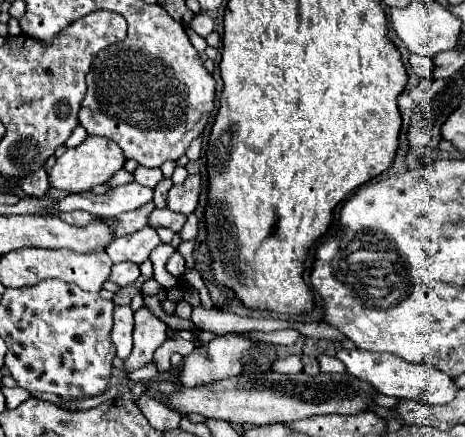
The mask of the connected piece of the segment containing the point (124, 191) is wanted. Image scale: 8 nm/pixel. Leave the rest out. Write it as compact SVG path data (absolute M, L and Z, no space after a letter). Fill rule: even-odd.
M132 181L128 185L110 189L106 195L94 195L94 193L68 195L58 203L58 211L82 209L98 217L116 217L120 213L134 211L148 201L152 201L152 191Z

